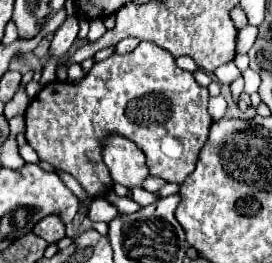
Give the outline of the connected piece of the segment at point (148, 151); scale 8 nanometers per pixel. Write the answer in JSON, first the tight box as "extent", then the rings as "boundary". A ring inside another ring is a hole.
{"extent":[26,43,212,197],"boundary":[[[140,43],[132,53],[114,53],[104,61],[96,61],[80,83],[52,81],[44,85],[26,109],[26,139],[42,161],[48,161],[56,169],[74,175],[90,197],[104,197],[112,191],[112,175],[102,161],[102,137],[108,135],[120,135],[134,141],[146,155],[154,177],[162,177],[168,183],[182,183],[196,169],[200,149],[208,139],[212,119],[206,111],[206,105],[208,89],[198,85],[192,73],[180,69],[174,57],[158,45]],[[166,139],[176,139],[180,143],[178,153],[166,153]]]}

